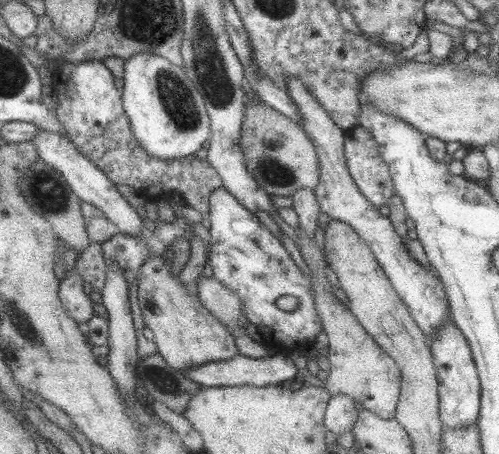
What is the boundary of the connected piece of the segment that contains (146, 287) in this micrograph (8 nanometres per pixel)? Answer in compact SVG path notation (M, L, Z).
M152 253L142 263L138 275L138 300L145 324L155 334L157 352L184 374L190 367L238 356L234 335L172 274L172 265L172 260L162 253Z

